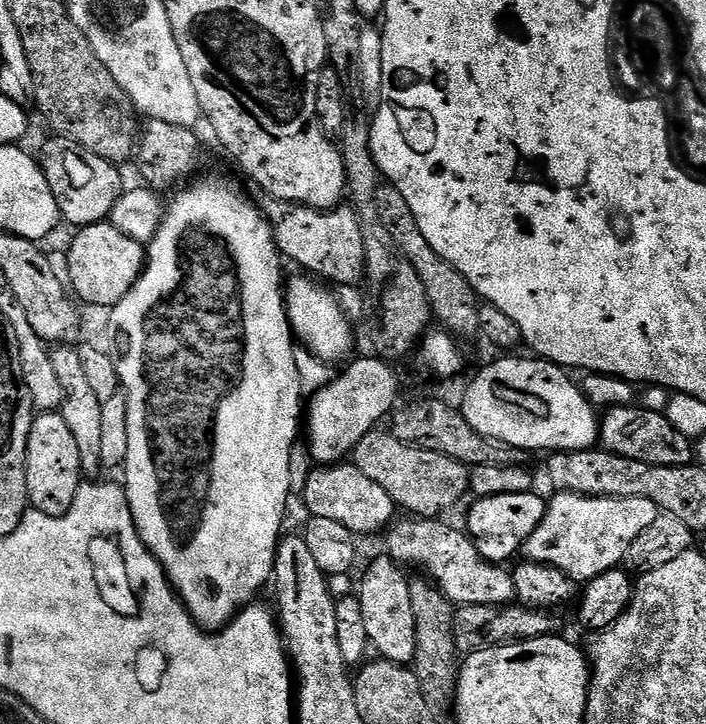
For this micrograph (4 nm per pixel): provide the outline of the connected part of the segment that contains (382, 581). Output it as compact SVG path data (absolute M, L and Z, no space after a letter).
M381 554L372 565L364 572L364 577L360 580L360 592L358 599L362 606L362 622L366 626L368 643L374 649L377 657L389 660L395 664L411 665L414 658L414 614L410 607L410 580L404 577L405 569L397 564L391 556Z

